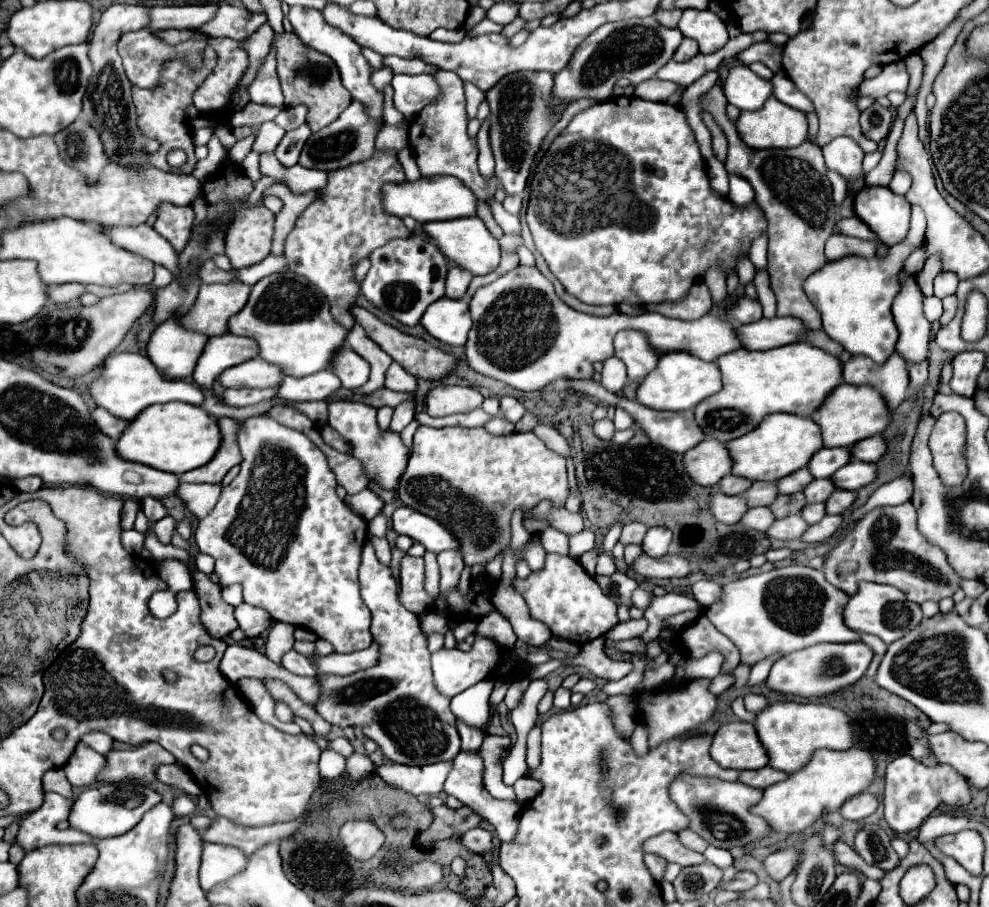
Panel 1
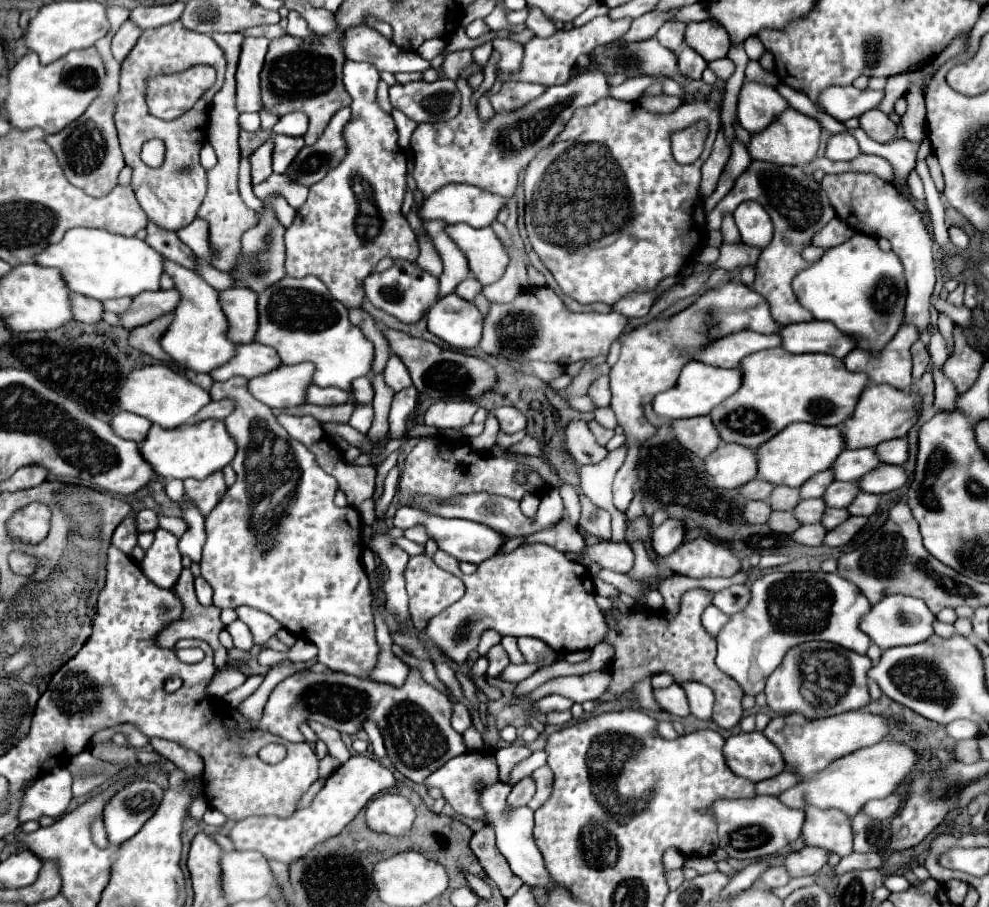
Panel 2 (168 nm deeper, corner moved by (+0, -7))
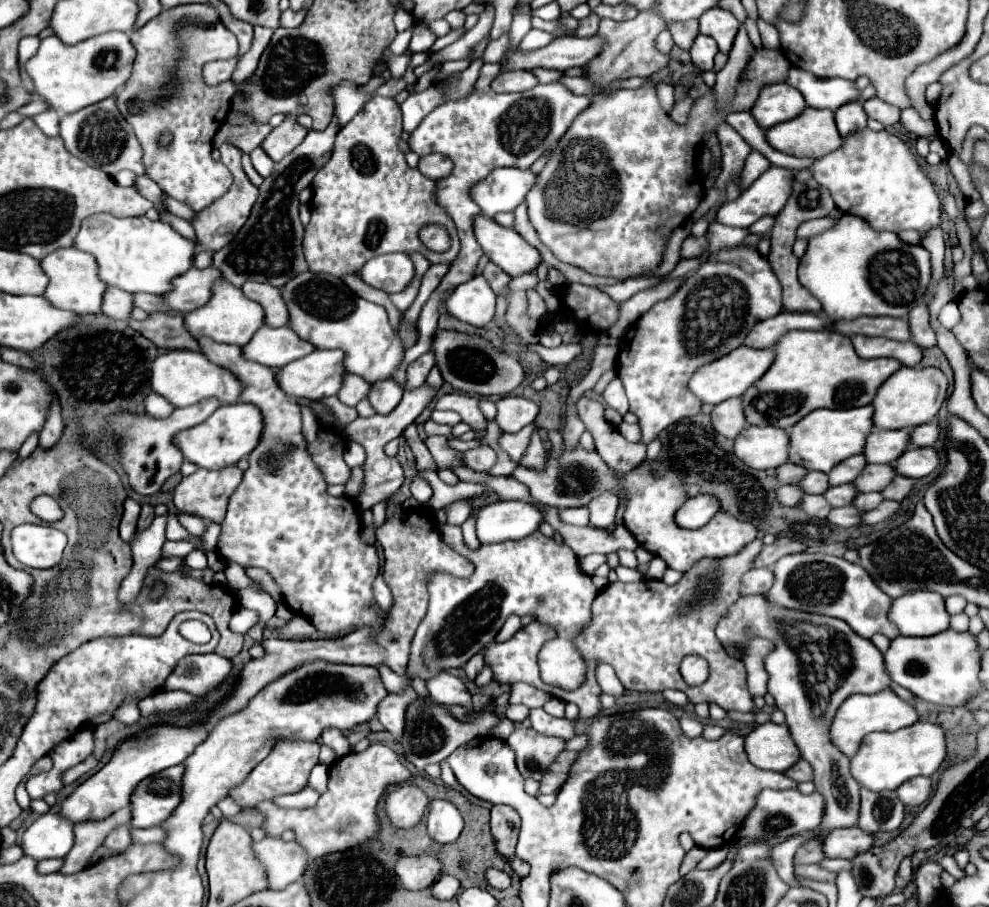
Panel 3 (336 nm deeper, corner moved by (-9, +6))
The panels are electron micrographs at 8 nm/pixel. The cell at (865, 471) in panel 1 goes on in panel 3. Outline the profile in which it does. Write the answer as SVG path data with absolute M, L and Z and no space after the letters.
M908 448L902 458L894 466L898 466L898 474L908 478L924 478L932 474L940 466L940 456L934 448Z

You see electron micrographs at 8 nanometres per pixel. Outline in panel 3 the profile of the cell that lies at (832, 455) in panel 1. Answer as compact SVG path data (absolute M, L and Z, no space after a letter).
M874 430L868 436L864 454L870 464L886 464L900 458L910 446L912 430Z

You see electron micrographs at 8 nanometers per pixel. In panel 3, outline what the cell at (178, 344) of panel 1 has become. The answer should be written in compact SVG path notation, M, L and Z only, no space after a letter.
M222 280L218 282L218 286L214 286L214 296L210 298L210 302L194 312L188 312L184 316L184 322L186 322L186 328L190 328L190 334L194 338L208 336L216 342L246 346L254 336L254 332L264 324L264 308L258 302L246 298L240 288Z

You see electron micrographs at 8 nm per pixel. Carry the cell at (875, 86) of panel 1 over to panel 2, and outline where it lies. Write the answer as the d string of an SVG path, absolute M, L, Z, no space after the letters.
M829 87L821 93L821 105L825 111L841 123L851 117L861 117L865 111L879 107L885 91L855 89L855 87Z

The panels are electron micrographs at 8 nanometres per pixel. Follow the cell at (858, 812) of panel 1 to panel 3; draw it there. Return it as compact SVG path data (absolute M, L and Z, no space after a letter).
M918 776L914 780L904 782L896 790L896 794L898 794L898 798L902 798L902 802L906 806L922 806L932 796L932 780L926 778L926 776Z

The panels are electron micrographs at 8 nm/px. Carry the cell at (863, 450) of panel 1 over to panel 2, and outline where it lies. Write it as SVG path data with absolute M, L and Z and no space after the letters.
M891 439L885 443L879 443L875 447L875 453L879 457L881 463L889 463L889 465L901 465L907 459L907 439Z

